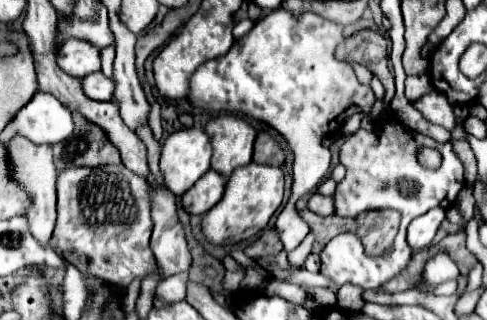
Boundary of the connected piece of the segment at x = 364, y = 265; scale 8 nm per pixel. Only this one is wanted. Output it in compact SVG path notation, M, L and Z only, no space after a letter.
M347 232L332 238L326 244L326 248L320 252L320 256L322 256L320 274L332 278L338 286L350 282L350 284L356 284L360 288L380 288L382 284L386 284L388 280L392 280L394 276L398 276L410 264L412 250L410 250L410 246L406 242L406 236L402 234L402 236L394 238L394 250L388 256L384 256L384 258L370 258L364 252L364 246L362 246L360 238Z

